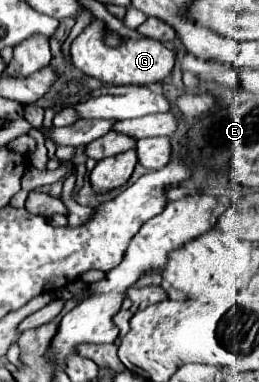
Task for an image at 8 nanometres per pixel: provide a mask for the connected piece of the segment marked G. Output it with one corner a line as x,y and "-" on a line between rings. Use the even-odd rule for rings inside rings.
93,19
83,33
71,43
73,65
87,77
95,77
109,85
157,85
171,77
173,73
173,51
155,39
125,39
119,47
111,49
103,43
103,21

